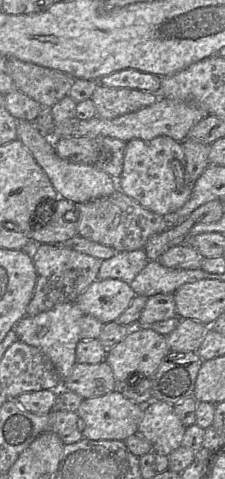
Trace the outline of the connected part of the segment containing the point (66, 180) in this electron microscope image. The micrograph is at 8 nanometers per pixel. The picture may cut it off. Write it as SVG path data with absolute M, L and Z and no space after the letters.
M17 121L17 139L30 151L36 163L46 173L60 198L78 204L108 196L118 189L117 181L93 164L73 163L60 158L55 151L54 142L40 133L33 122Z

